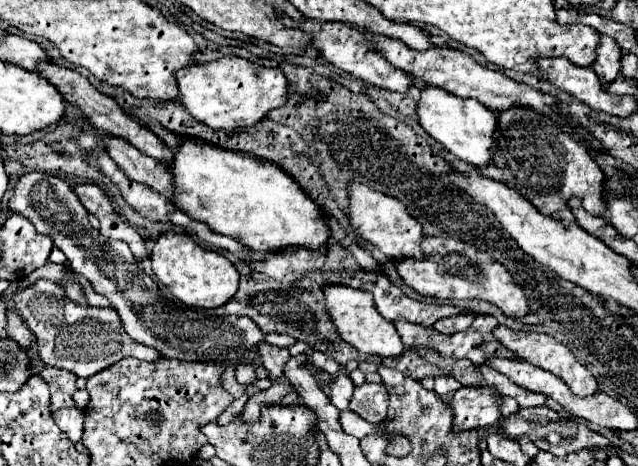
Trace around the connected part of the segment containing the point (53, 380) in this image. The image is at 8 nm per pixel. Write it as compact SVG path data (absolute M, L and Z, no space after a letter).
M45 366L41 372L41 378L51 388L51 412L55 412L63 406L75 406L75 402L73 402L73 392L77 390L77 386L75 386L77 376L75 374Z

